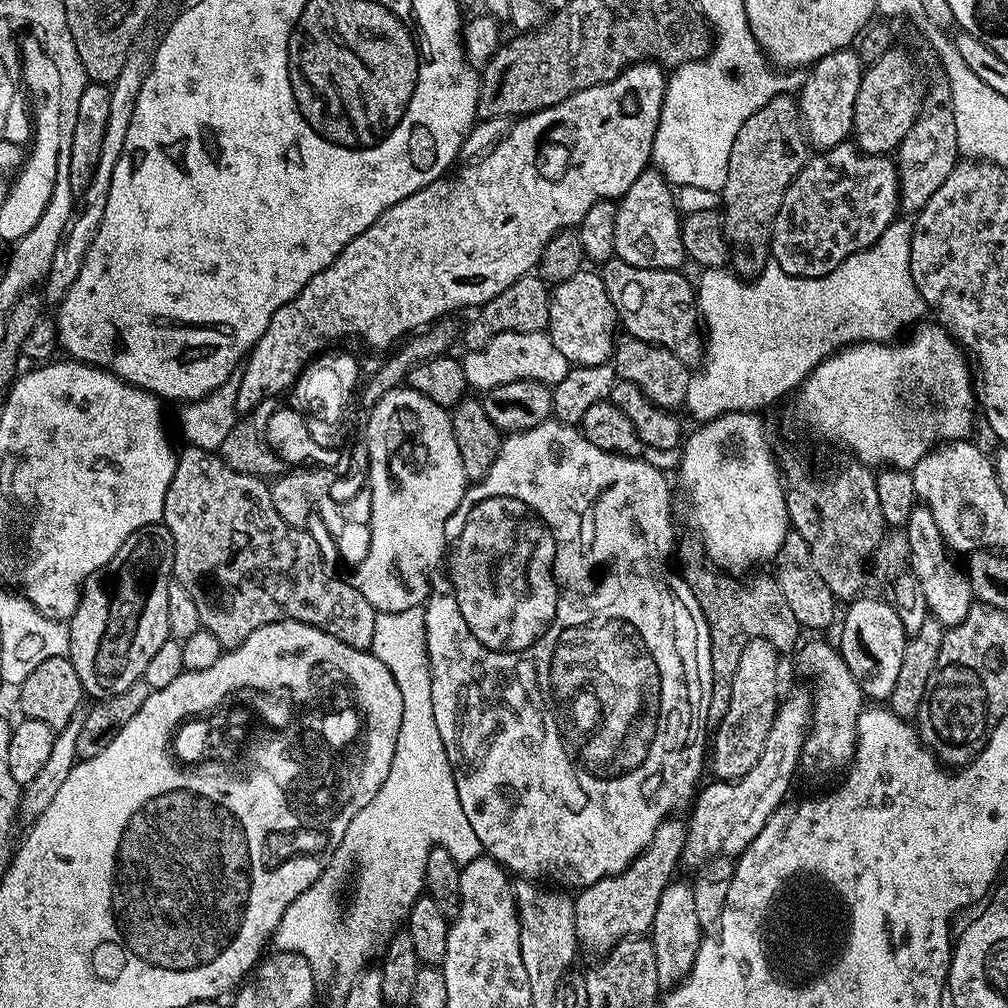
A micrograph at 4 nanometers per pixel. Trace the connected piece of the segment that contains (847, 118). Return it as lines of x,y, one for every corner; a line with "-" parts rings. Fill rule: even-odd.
856,50
831,52
816,61
809,72
812,73
802,80
798,88
800,119
809,145
816,150
827,150
845,143
852,136
854,98
858,98
862,75
860,53

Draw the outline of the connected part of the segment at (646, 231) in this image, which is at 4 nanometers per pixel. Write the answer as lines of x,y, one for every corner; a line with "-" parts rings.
645,170
634,182
634,186
630,186
628,193
619,197
616,204
616,217
614,218
615,259
639,268
683,269
685,267
683,264
686,264
686,253
680,237
681,223
682,216
677,209
673,185
669,184
659,172

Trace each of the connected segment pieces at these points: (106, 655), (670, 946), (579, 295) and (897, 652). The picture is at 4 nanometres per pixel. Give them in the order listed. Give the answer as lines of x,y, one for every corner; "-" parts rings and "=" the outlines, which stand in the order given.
157,522
130,534
112,561
84,581
78,606
67,621
70,636
67,657
93,701
130,690
134,682
142,679
146,665
162,642
169,640
168,586
173,579
173,562
170,530
=
676,878
668,883
666,890
662,890
662,898
658,898
658,914
654,914
650,939
654,946
654,958
658,961
658,982
661,989
671,990
690,974
694,958
698,958
702,939
698,914
694,910
694,890
691,883
683,884
=
581,270
572,278
555,285
548,301
550,318
546,331
554,346
566,354
569,365
598,366
611,361
618,339
618,313
616,305
610,302
610,294
606,294
604,278
599,271
=
853,599
847,605
848,613
845,616
843,613
842,623
839,625
838,651
850,674
854,674
858,686
864,691
865,697
872,702
884,702
894,690
894,682
898,682
906,633
902,622
898,622
898,614
887,599
864,599

